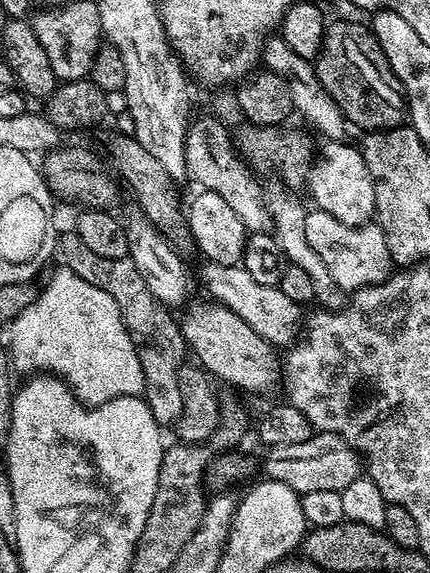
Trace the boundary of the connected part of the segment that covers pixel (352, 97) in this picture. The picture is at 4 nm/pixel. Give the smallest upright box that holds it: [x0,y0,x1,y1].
[314,23,406,132]

